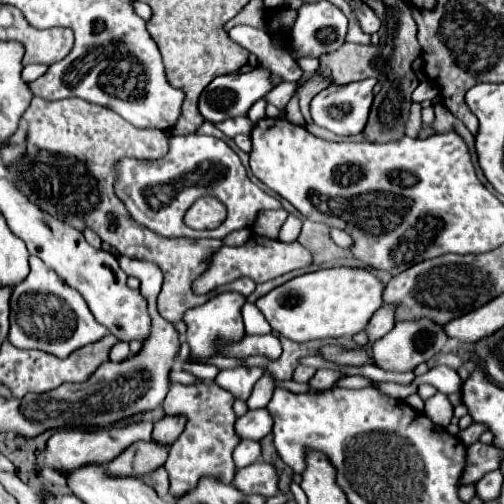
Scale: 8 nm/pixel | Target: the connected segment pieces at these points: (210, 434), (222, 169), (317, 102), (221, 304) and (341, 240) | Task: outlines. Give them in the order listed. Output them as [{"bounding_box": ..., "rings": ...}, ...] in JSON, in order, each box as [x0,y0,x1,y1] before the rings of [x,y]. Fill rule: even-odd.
[{"bounding_box":[163,382,241,496],"rings":[[[173,382],[167,398],[163,400],[165,414],[185,414],[187,426],[181,436],[169,448],[169,458],[165,468],[169,472],[171,496],[181,496],[181,492],[189,492],[189,488],[197,486],[201,476],[217,476],[221,482],[231,484],[235,478],[235,462],[231,458],[235,446],[241,442],[235,432],[235,412],[233,412],[233,394],[219,388],[215,382],[199,382],[199,384],[177,384]]]},{"bounding_box":[115,134,281,238],"rings":[[[199,134],[171,136],[169,152],[157,160],[119,158],[115,162],[115,194],[135,222],[167,238],[225,238],[235,230],[251,228],[261,210],[277,210],[281,206],[277,198],[269,196],[247,178],[239,156],[223,140]],[[207,194],[227,206],[225,222],[215,230],[187,228],[183,214],[197,198]]]},{"bounding_box":[311,78,377,136],"rings":[[[367,78],[361,82],[351,82],[345,86],[335,86],[331,84],[329,88],[321,90],[313,100],[311,100],[311,116],[313,122],[335,132],[337,136],[353,136],[353,134],[361,134],[365,124],[367,124],[367,116],[371,110],[371,102],[373,102],[373,86],[377,84],[377,78]]]},{"bounding_box":[183,292,245,358],"rings":[[[223,292],[215,298],[211,298],[209,302],[205,302],[203,306],[191,308],[183,318],[187,322],[187,344],[191,348],[191,356],[211,358],[211,356],[217,356],[215,340],[223,340],[223,342],[241,340],[245,336],[243,318],[241,318],[243,304],[245,304],[245,298],[239,292]]]},{"bounding_box":[331,230,353,248],"rings":[[[331,230],[331,238],[341,248],[351,248],[353,246],[353,238],[347,232],[343,232],[343,230]]]}]

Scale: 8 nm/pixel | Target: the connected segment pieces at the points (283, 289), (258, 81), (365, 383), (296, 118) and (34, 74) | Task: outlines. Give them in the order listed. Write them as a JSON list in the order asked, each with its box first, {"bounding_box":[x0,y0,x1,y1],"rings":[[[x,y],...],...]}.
[{"bounding_box":[255,268,383,342],"rings":[[[327,268],[297,276],[273,288],[255,304],[275,332],[295,342],[355,336],[365,330],[373,312],[383,306],[383,282],[363,268]]]},{"bounding_box":[199,66,275,122],"rings":[[[263,66],[251,70],[251,72],[245,72],[245,74],[227,74],[227,76],[217,76],[207,88],[205,92],[201,94],[201,100],[199,100],[199,110],[201,114],[211,120],[211,122],[223,122],[227,118],[237,118],[237,116],[247,116],[249,108],[263,96],[267,96],[275,84],[269,80],[271,72]]]},{"bounding_box":[337,376,375,388],"rings":[[[347,376],[337,386],[341,386],[341,388],[369,388],[369,386],[375,386],[375,382],[369,380],[369,378],[365,378],[365,376]]]},{"bounding_box":[285,98,305,126],"rings":[[[293,98],[293,100],[287,104],[287,108],[285,108],[285,118],[293,124],[297,124],[299,126],[305,125],[303,115],[300,111],[298,98]]]},{"bounding_box":[23,64,49,82],"rings":[[[29,64],[29,66],[23,68],[23,78],[25,78],[27,82],[33,82],[33,80],[37,80],[39,76],[43,76],[43,74],[47,72],[47,68],[49,68],[49,66],[45,66],[45,64]]]}]

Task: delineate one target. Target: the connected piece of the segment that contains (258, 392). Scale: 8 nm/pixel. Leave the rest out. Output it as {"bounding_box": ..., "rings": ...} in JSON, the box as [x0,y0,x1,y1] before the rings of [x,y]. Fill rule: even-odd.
{"bounding_box":[247,370,275,410],"rings":[[[265,370],[265,374],[257,380],[249,400],[247,400],[247,406],[249,410],[257,410],[257,408],[265,408],[273,396],[273,390],[275,390],[275,378]]]}

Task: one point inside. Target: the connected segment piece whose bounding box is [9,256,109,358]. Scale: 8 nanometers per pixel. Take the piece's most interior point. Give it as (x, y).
(43, 308)

